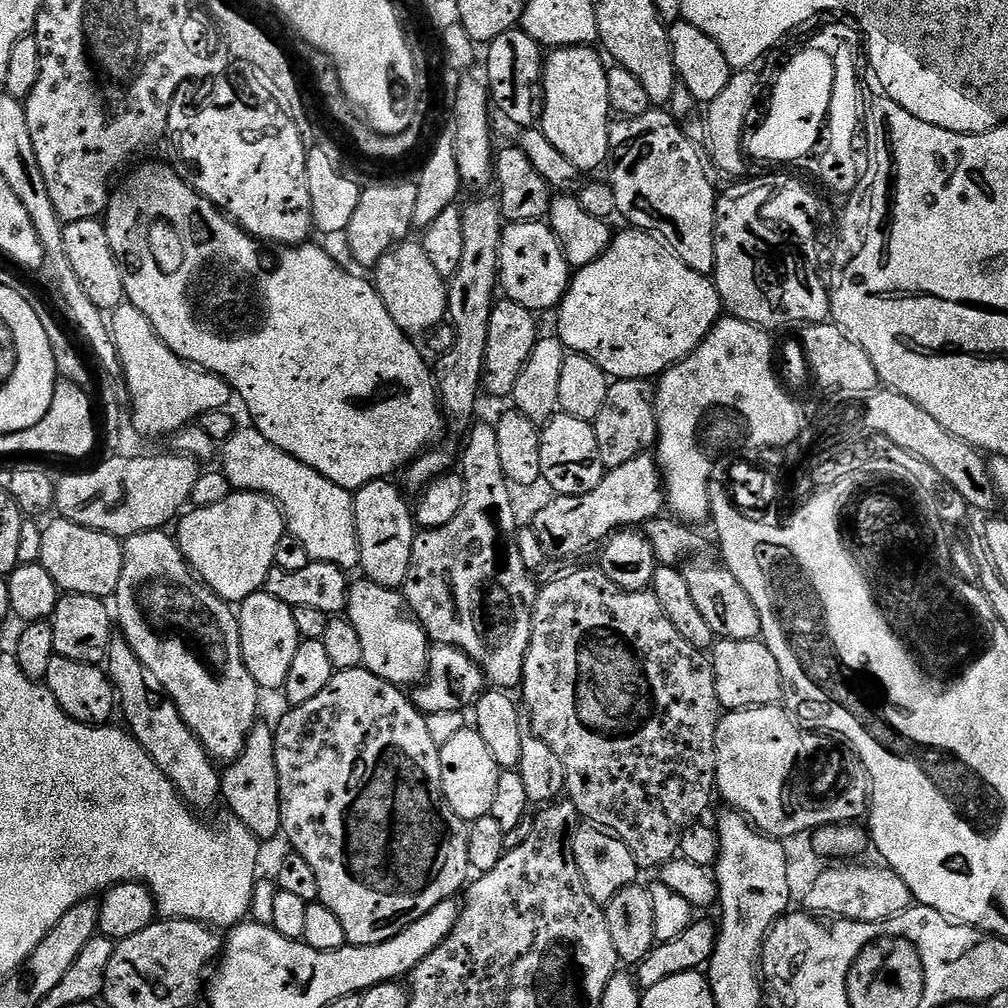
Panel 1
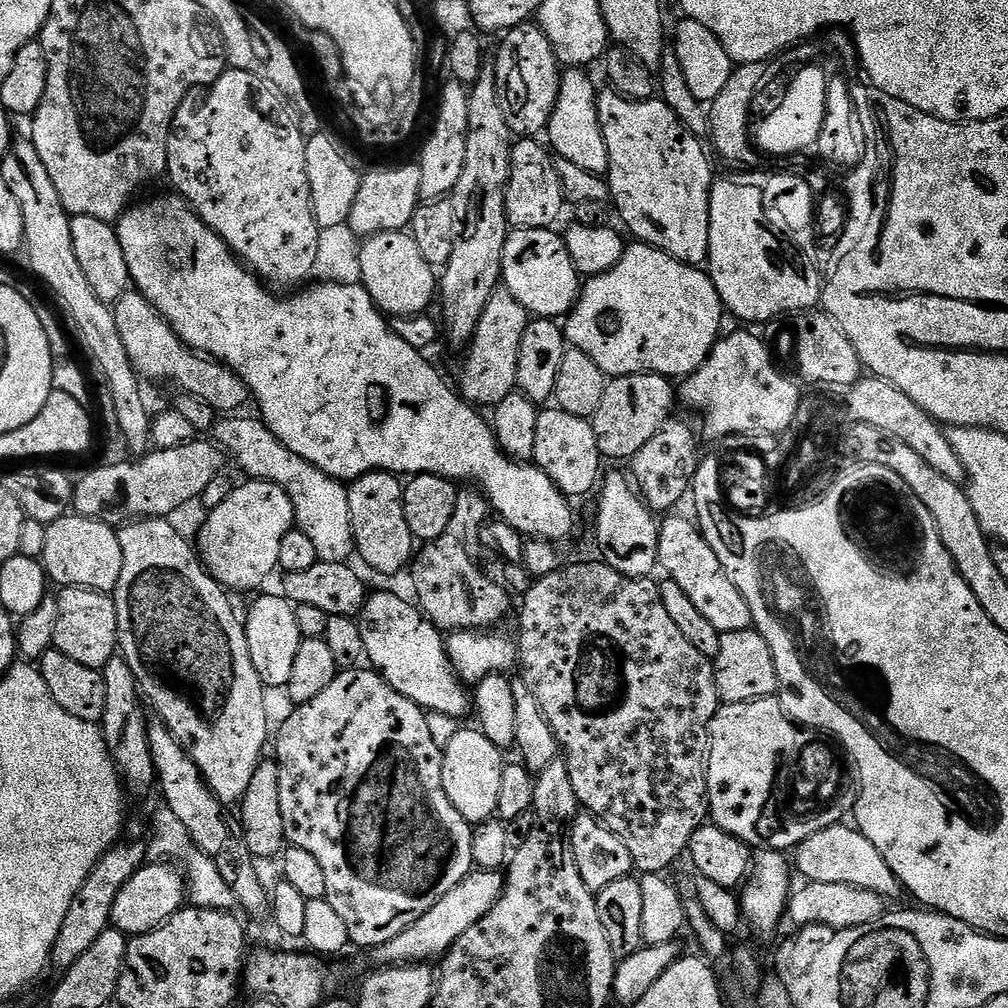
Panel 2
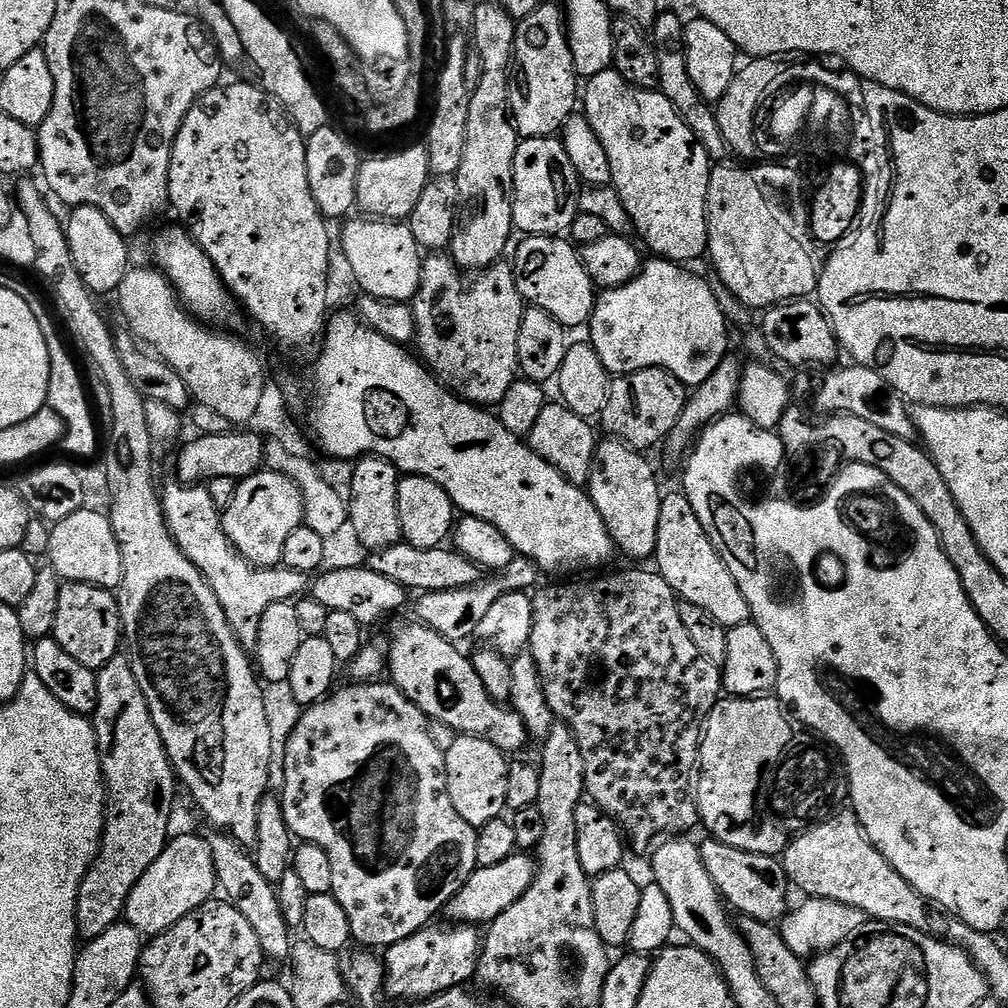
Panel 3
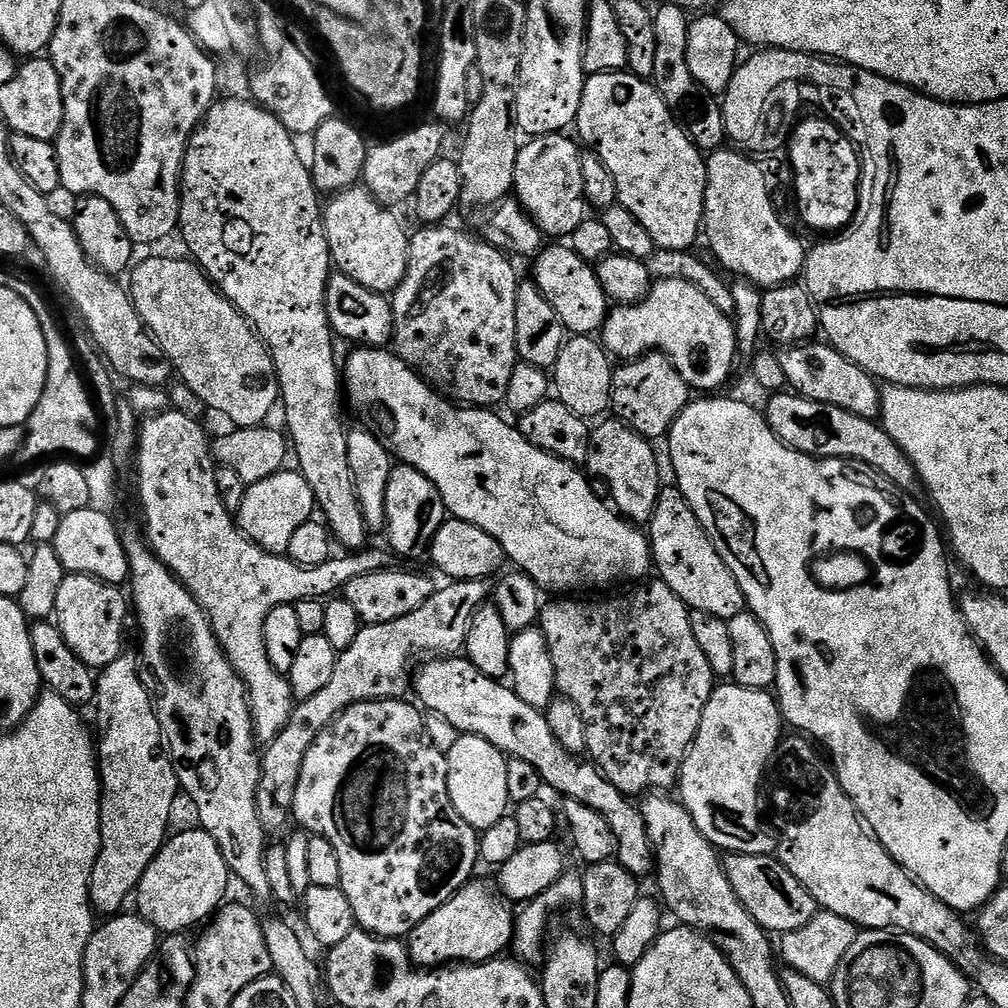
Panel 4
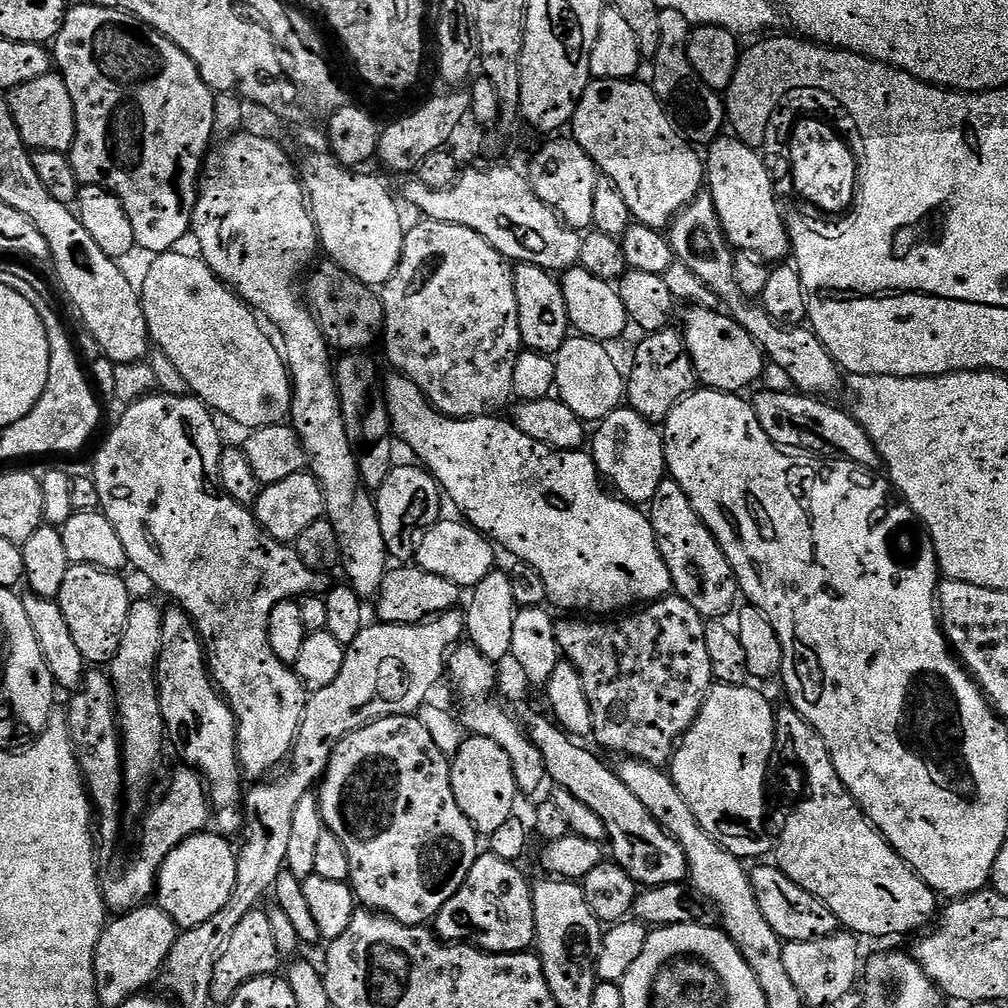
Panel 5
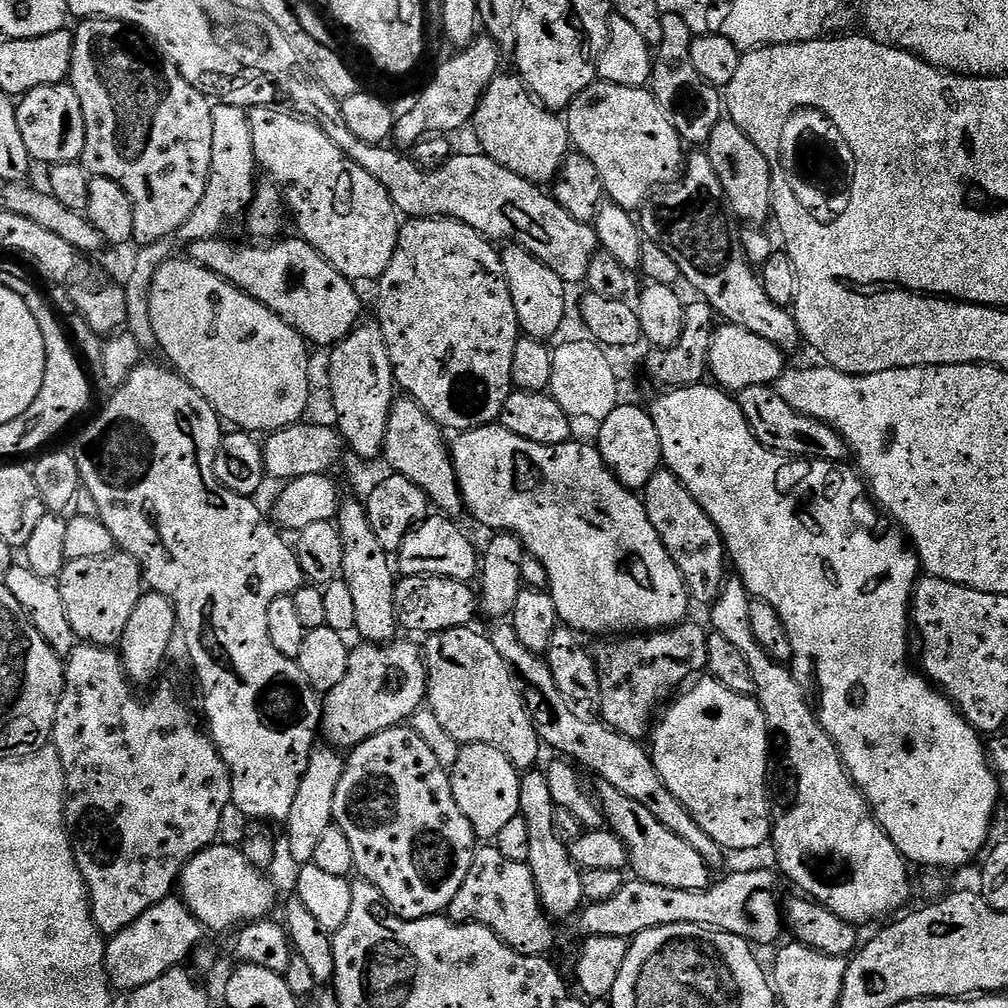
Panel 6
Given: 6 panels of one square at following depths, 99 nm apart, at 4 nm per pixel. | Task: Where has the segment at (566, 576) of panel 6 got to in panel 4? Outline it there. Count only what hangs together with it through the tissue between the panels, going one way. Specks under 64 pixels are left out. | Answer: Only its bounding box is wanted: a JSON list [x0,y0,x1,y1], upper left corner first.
[342,346,653,594]

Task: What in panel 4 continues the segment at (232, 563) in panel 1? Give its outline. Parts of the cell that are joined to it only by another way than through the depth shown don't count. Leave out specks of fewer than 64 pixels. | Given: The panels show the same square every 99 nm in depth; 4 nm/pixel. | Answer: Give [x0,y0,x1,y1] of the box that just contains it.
[234,471,317,554]

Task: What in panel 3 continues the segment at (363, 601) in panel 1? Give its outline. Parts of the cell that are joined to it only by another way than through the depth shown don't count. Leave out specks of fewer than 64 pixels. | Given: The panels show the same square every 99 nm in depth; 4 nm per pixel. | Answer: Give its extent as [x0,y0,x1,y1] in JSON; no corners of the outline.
[386,624,530,754]

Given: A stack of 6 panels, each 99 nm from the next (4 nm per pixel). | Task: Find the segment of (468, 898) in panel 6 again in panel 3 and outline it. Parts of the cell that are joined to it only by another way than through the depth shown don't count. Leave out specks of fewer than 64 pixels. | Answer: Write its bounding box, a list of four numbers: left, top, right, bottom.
[383,924,482,1001]

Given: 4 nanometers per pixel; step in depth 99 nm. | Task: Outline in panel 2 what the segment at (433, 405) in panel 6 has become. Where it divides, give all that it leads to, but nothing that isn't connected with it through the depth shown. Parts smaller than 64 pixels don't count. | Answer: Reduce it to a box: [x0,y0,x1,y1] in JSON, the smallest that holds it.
[458,286,530,406]

